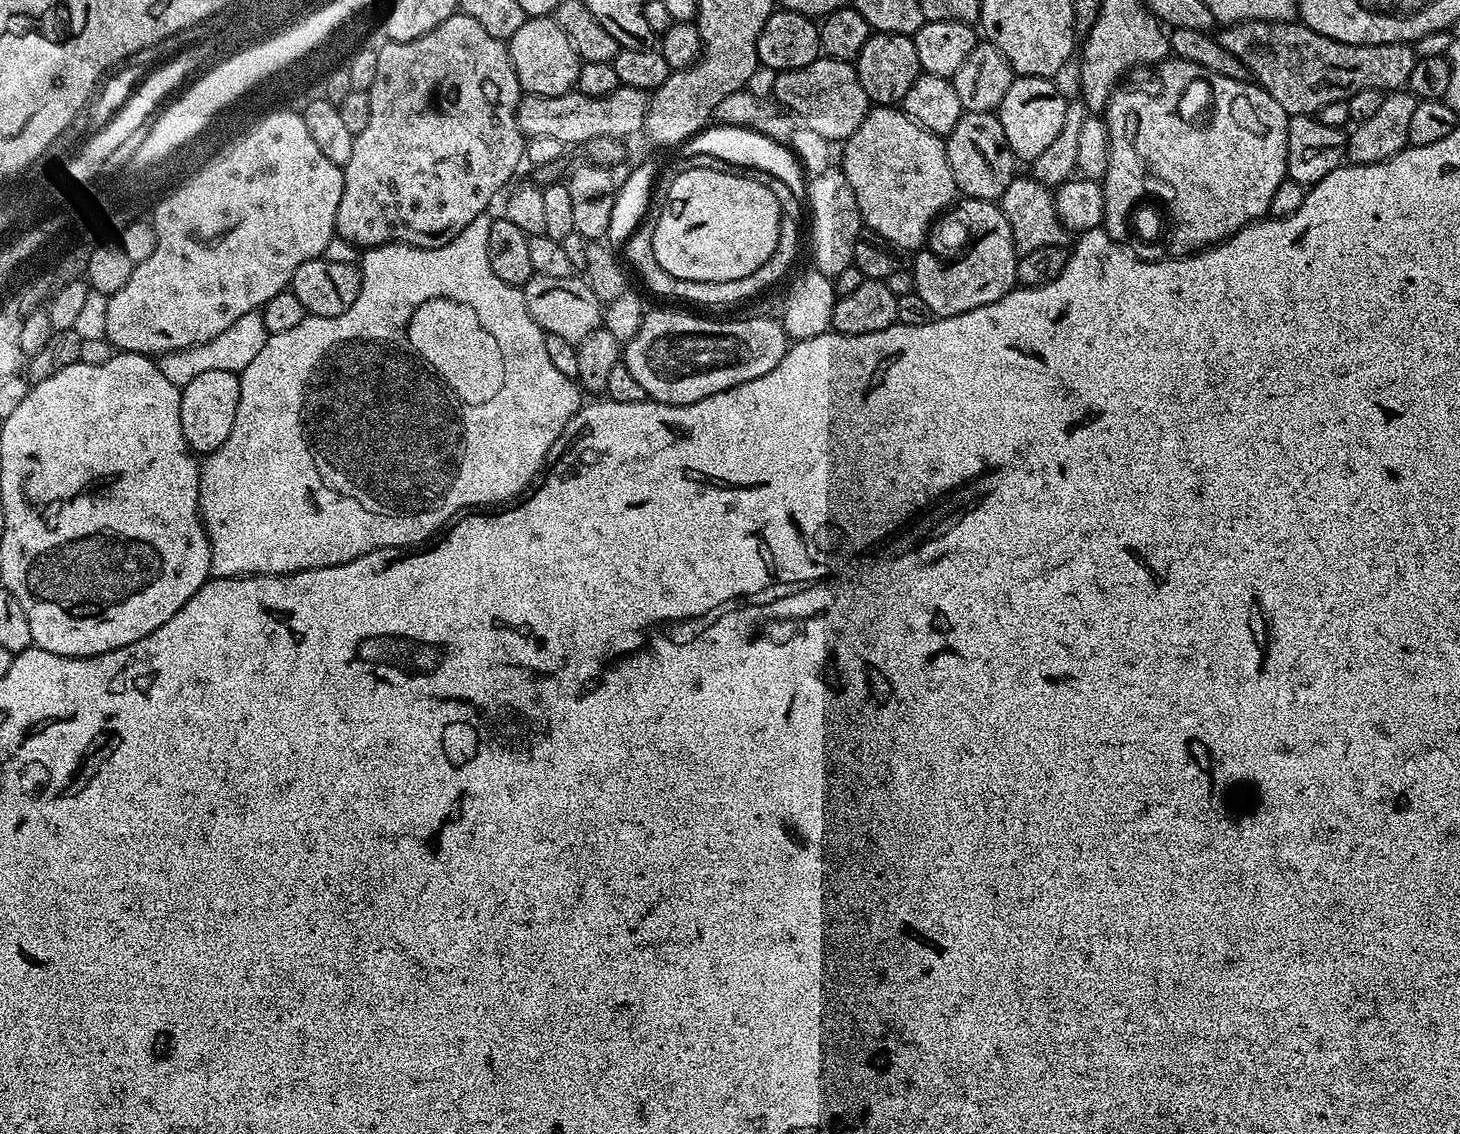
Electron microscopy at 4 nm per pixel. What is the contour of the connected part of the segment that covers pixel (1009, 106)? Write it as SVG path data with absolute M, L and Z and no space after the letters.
M1016 76L1010 90L1006 90L1006 98L1002 98L998 115L1002 130L1006 133L1006 142L1017 161L1036 160L1038 154L1045 152L1062 131L1069 97L1056 89L1056 83L1055 79L1046 76Z

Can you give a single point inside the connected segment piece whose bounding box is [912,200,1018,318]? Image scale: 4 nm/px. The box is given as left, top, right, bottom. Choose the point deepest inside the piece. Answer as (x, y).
(949, 293)

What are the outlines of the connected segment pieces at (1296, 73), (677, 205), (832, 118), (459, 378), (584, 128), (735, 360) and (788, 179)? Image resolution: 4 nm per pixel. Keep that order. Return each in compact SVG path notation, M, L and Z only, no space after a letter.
M1240 20L1237 24L1221 27L1218 39L1223 48L1230 50L1230 54L1234 54L1234 58L1238 58L1238 62L1242 62L1242 66L1246 66L1249 77L1268 92L1270 98L1274 98L1274 102L1278 102L1278 106L1282 106L1282 110L1289 116L1316 116L1324 106L1339 100L1348 101L1351 96L1358 94L1358 90L1378 90L1387 94L1403 89L1410 78L1410 70L1414 70L1418 59L1416 49L1412 44L1347 44L1338 42L1334 38L1326 38L1326 34L1318 34L1307 28L1306 25L1292 20Z
M706 166L688 168L685 172L678 173L668 188L668 197L665 198L664 205L661 206L660 212L658 211L655 217L654 258L658 258L658 264L662 266L662 270L666 270L668 274L674 274L674 278L686 278L694 282L730 282L734 278L746 278L746 274L754 274L754 270L758 270L758 266L762 266L762 262L766 262L766 258L770 258L770 254L774 254L780 237L778 198L774 198L774 194L770 194L770 190L766 190L764 181L751 180L745 176L735 176L734 174L718 174L718 170L710 170Z
M821 58L810 62L810 66L802 66L798 70L786 70L775 73L776 81L772 84L771 95L780 108L787 110L801 125L822 134L824 139L831 142L843 142L849 140L862 126L862 122L870 111L870 101L866 90L862 90L862 82L858 82L858 74L855 67L846 60L829 60Z
M485 214L474 218L470 226L466 226L450 242L446 242L437 248L413 248L410 244L383 244L377 248L369 248L363 253L364 256L358 260L362 269L362 283L358 298L354 298L354 306L337 316L313 316L305 315L294 330L286 330L286 334L274 334L269 336L266 346L254 357L254 362L246 366L244 371L239 373L240 377L240 401L238 410L234 414L234 426L230 430L230 438L218 446L218 450L207 453L200 464L200 519L204 521L204 529L208 535L210 546L211 575L216 578L227 578L230 576L282 576L290 572L301 572L311 568L325 568L326 566L338 566L358 558L362 554L370 554L374 550L383 548L411 548L423 545L432 539L444 524L454 514L458 514L464 508L478 508L490 504L502 504L509 500L515 500L533 480L540 474L544 467L550 446L558 442L558 438L566 430L570 418L582 407L582 389L573 377L560 373L550 362L550 354L546 351L546 340L543 330L530 318L530 310L526 306L526 298L523 291L515 284L502 282L498 274L490 267L490 254L486 254L486 242L490 235L490 226L493 217Z
M615 88L602 98L590 98L575 90L561 96L521 95L516 111L516 121L525 137L543 136L556 138L564 146L580 144L586 146L589 141L606 136L611 140L623 139L639 133L644 126L648 113L649 97L637 88Z
M650 311L643 317L641 324L638 326L637 333L634 334L623 345L622 362L634 374L634 379L641 384L642 390L646 390L648 399L656 400L659 404L693 404L702 398L710 398L710 394L718 394L727 388L738 386L742 382L750 382L754 378L762 378L762 374L770 374L778 362L788 352L790 341L788 335L784 333L784 325L779 319L767 320L764 316L752 316L749 320L703 320L700 316L691 316L688 312L652 312Z
M714 124L701 129L695 135L678 146L678 153L684 158L694 158L698 155L701 158L714 157L725 159L738 166L750 166L751 169L758 169L767 172L768 176L778 178L779 181L790 186L796 197L803 199L807 193L807 179L805 171L798 159L785 143L762 135L756 130L743 126L732 126L726 124Z

